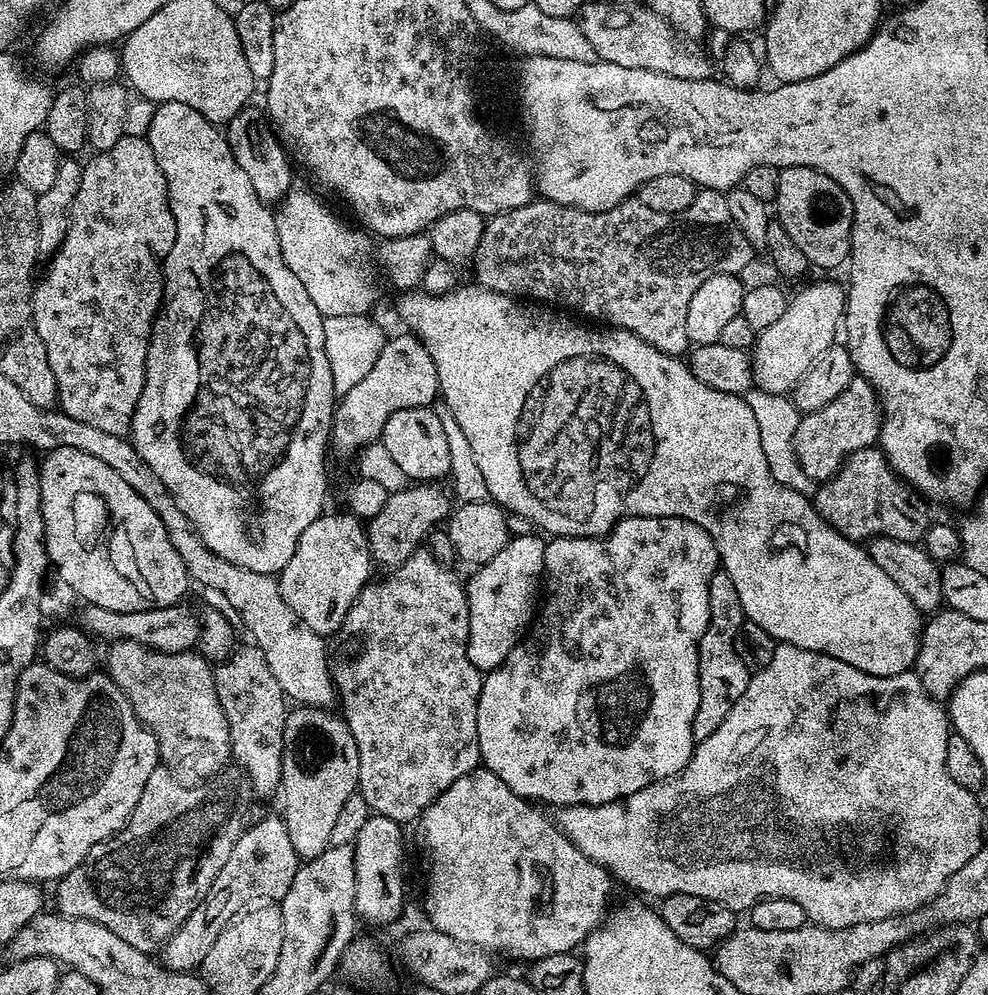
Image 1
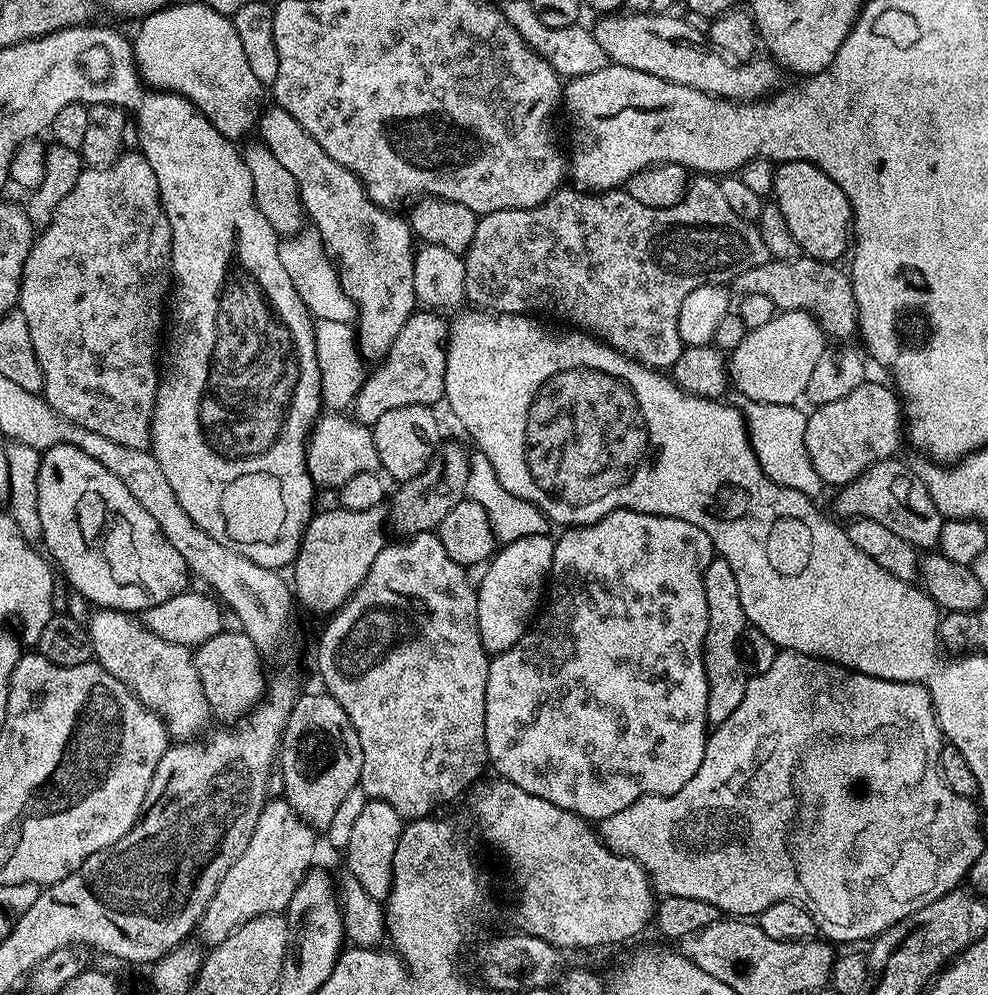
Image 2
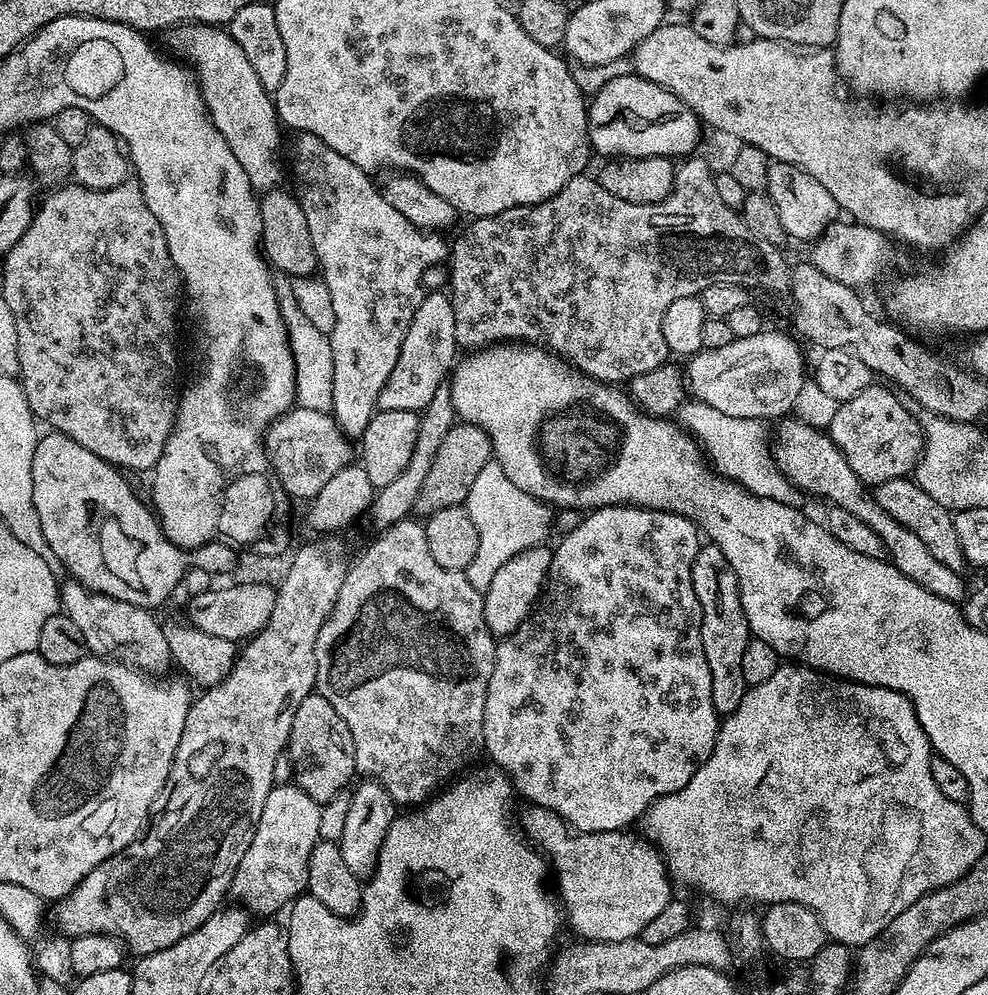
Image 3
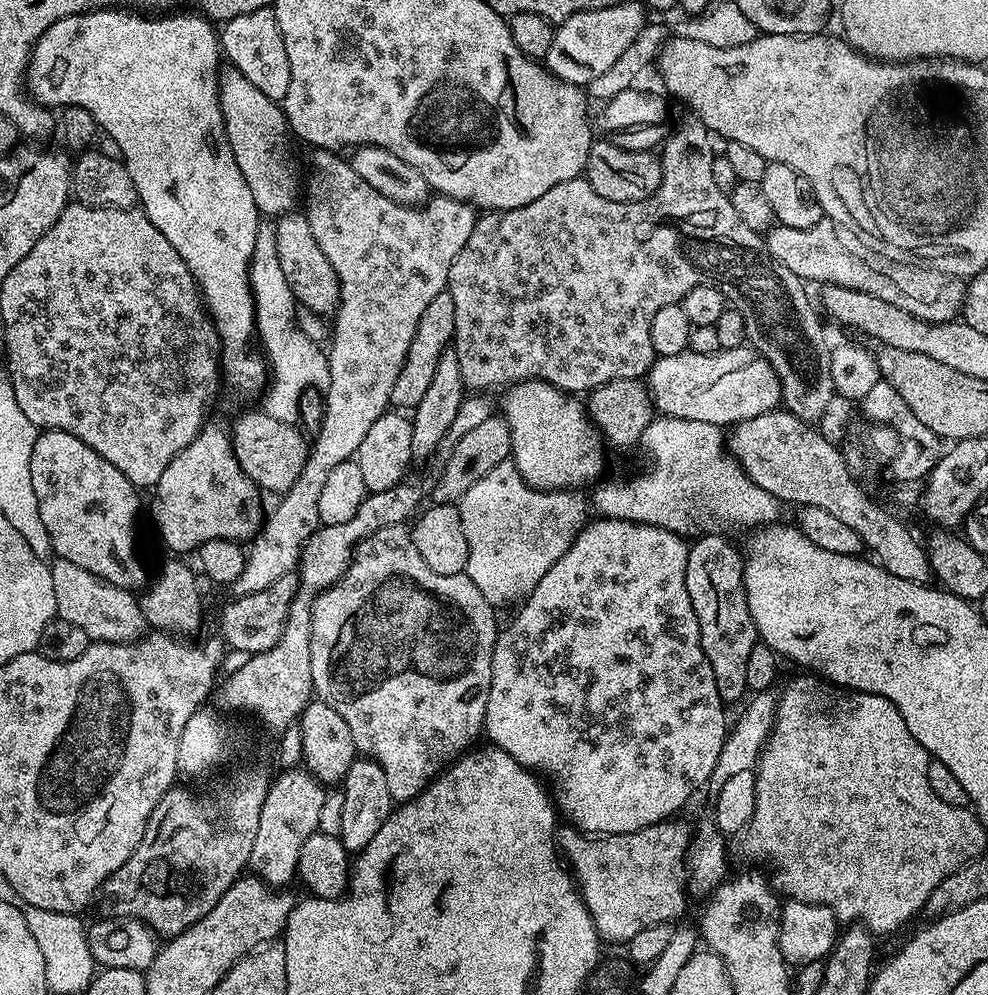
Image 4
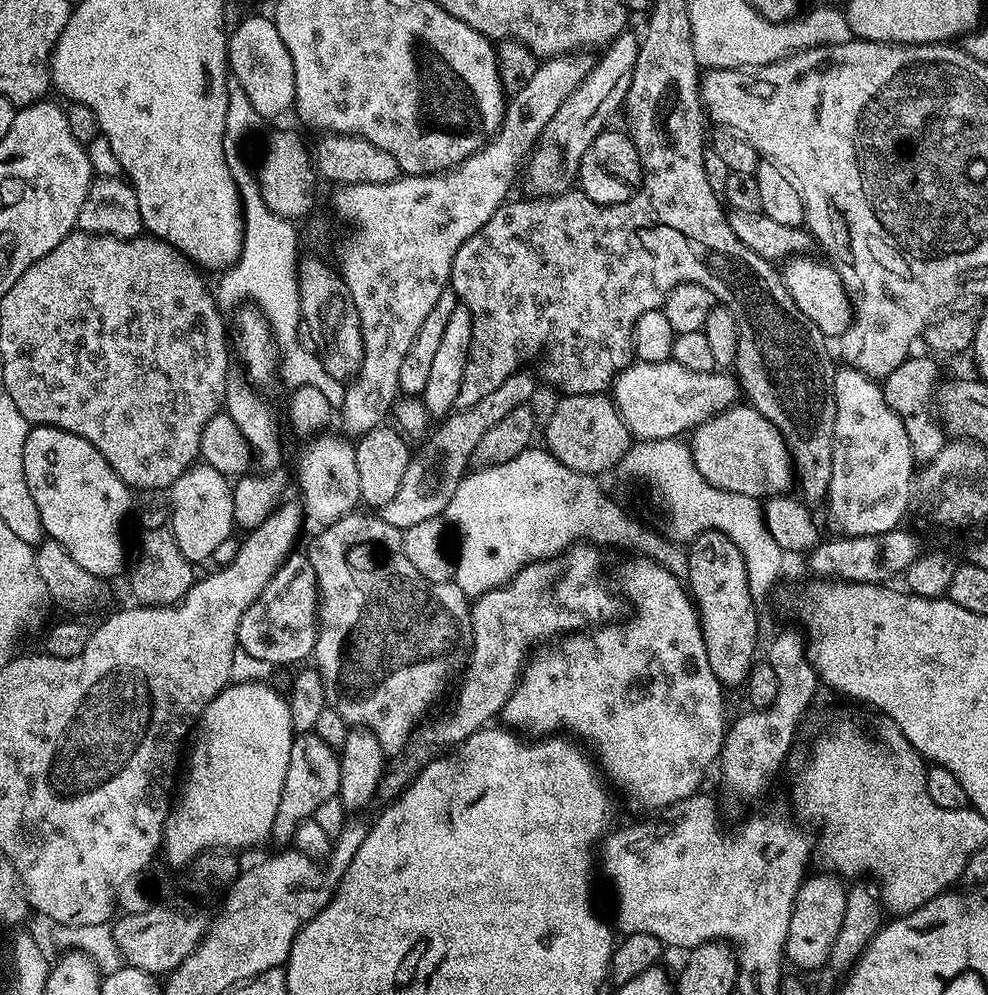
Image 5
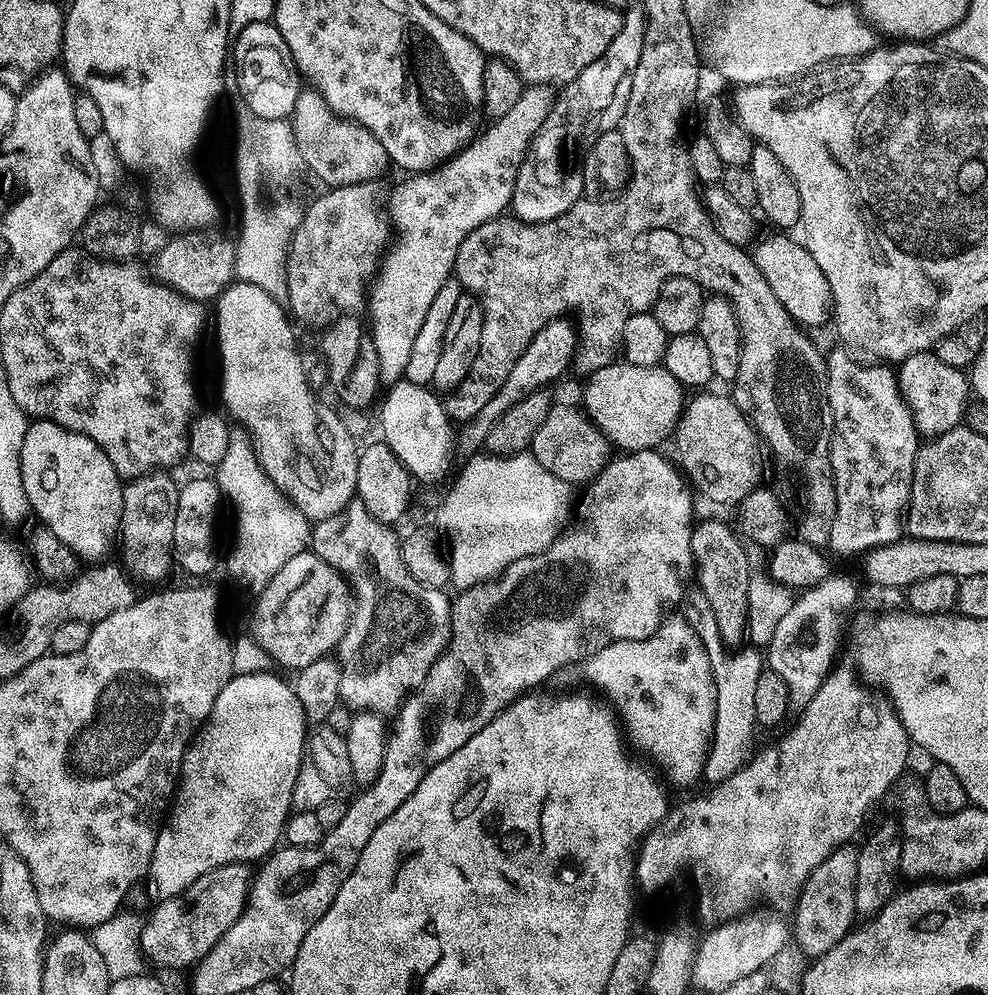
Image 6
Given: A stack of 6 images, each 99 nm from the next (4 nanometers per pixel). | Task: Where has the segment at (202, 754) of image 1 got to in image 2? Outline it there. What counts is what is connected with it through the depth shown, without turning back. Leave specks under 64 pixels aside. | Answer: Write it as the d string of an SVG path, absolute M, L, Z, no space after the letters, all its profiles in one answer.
M96 608L93 616L86 620L88 637L92 643L92 654L95 663L105 668L118 682L128 687L147 708L151 708L168 730L168 735L173 741L188 742L196 736L210 721L210 709L202 682L198 678L198 670L192 661L192 652L187 644L166 642L155 636L135 615L119 612L113 608Z

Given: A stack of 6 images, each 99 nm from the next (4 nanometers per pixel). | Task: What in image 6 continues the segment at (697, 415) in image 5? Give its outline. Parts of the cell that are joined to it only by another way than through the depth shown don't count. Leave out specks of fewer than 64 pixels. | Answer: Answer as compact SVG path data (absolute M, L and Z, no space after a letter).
M613 362L591 373L587 379L582 408L616 448L620 447L625 453L641 452L647 448L655 449L660 446L656 444L662 443L667 436L669 439L675 433L680 413L686 407L686 389L676 381L674 374L667 372L664 367L647 368L627 362Z

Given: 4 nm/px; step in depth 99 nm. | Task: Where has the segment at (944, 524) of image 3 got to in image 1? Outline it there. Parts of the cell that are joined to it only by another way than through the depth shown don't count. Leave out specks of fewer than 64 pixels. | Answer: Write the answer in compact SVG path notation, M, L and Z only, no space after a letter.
M873 446L846 456L840 469L817 487L814 503L820 517L851 540L867 542L874 536L885 536L920 542L930 527L930 519L919 504L921 501L912 500L911 495L883 452Z

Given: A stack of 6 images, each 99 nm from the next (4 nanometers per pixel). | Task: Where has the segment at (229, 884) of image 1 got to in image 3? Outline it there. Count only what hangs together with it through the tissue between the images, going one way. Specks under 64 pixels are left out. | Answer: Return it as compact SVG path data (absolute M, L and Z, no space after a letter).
M295 782L278 784L272 787L266 798L266 806L262 806L262 818L258 818L258 826L254 830L254 838L250 838L250 850L242 854L242 862L238 862L238 870L232 879L231 895L237 896L239 903L249 913L257 912L260 918L272 918L276 911L287 909L297 896L307 889L307 863L310 862L311 851L314 850L318 834L318 818L321 805L306 790L302 790Z

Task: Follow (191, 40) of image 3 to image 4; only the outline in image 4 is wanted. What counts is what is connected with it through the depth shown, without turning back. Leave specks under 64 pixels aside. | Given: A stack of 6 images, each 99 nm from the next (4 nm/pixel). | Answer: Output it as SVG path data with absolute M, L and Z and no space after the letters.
M226 68L221 71L219 102L223 112L224 129L227 140L230 142L231 150L234 151L234 160L238 164L242 176L246 179L246 184L250 187L250 192L254 196L255 205L258 206L261 215L265 217L278 218L291 213L296 202L296 196L302 190L302 176L300 180L300 170L298 162L292 154L292 135L285 118L283 107L266 95L238 70Z

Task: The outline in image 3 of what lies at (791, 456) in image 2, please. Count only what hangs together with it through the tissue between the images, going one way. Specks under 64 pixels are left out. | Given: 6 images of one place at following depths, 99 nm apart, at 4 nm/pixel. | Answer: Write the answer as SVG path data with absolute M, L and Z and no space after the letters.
M707 406L696 407L700 408L693 410L688 424L692 427L691 435L704 443L703 451L711 467L719 475L735 480L747 492L762 498L787 501L790 485L788 479L776 469L774 456L770 451L769 425L765 421L754 418L730 418Z

